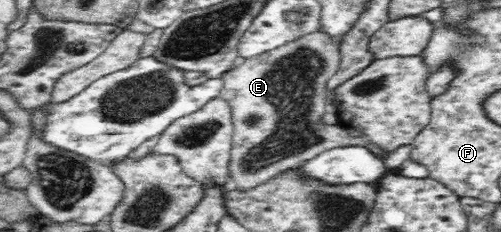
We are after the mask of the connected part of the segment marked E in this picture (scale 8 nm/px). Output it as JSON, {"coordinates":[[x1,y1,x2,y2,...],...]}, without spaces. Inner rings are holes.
{"coordinates":[[321,28,315,31,307,32,305,35,296,36,295,39,283,43,271,51,266,51,261,53,261,55,256,55,245,59,243,63,239,66,234,66,231,68,231,71,228,71,223,77,224,82,223,91,221,91,220,98,222,98,230,107,232,112,232,123,233,123,233,143,230,152,230,162,227,165,227,181,228,184,227,190,235,190,236,193,246,194,251,190,254,190,257,186,262,186,264,183,270,181,275,177,278,177,279,174,285,174,289,170,295,169,299,163,313,159,317,155,324,153,325,151,330,151,331,149,336,149,339,147,363,147,366,151,369,151,374,157,384,162,386,159,391,157,393,152,389,150,383,150,381,146,377,146,377,143,373,143,365,139,363,136,357,136,354,132,343,129,341,126,323,126,321,125,320,120,323,118,323,115,329,110,329,104,327,95,329,93,328,82,331,79,332,75,339,69,340,66,340,47,338,42,334,40,332,35,329,35,327,32,323,31]]}

